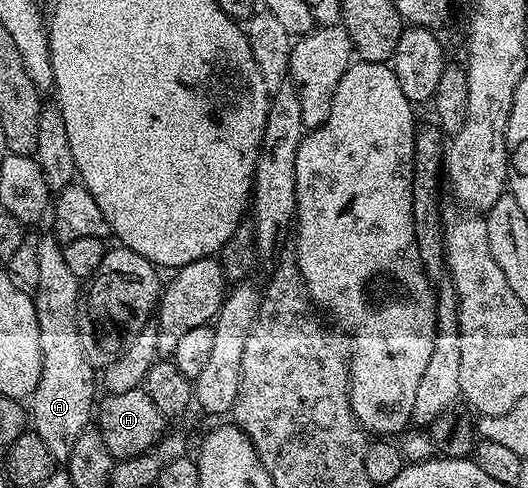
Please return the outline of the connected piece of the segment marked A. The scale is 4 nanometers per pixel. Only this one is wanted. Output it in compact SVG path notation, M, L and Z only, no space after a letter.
M54 236L40 237L37 244L38 283L34 292L37 324L41 332L39 345L39 383L29 399L29 426L49 448L56 463L66 463L81 428L92 421L97 406L97 370L89 364L77 328L77 311L81 280L65 264L64 247Z

